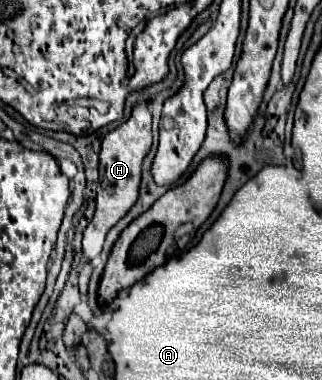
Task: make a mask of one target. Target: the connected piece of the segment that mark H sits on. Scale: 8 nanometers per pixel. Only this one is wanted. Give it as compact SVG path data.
M137 104L127 122L113 128L101 144L99 152L99 190L97 190L97 210L93 220L83 232L83 256L91 262L101 254L105 234L131 210L139 196L141 182L141 162L151 148L151 112L147 104Z

